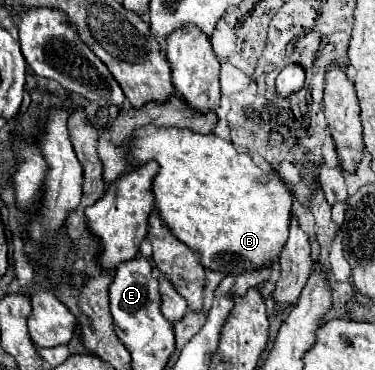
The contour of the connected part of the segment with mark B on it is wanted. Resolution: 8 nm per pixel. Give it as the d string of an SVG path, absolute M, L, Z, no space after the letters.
M144 126L136 130L130 152L132 166L148 160L156 160L160 164L160 172L152 184L158 212L180 242L200 252L200 264L204 268L218 270L222 274L240 274L262 270L278 262L280 250L288 240L294 194L276 172L262 170L250 154L238 152L230 142L214 134L196 134L180 128L160 130L154 126Z

